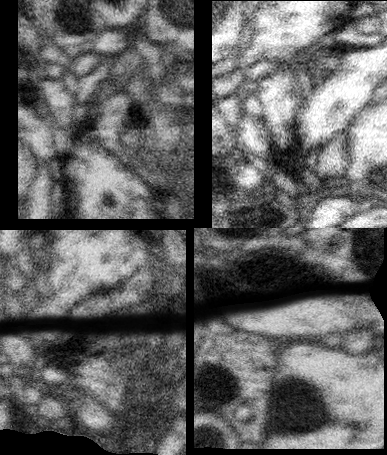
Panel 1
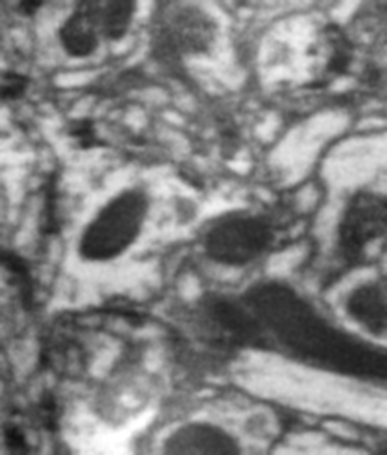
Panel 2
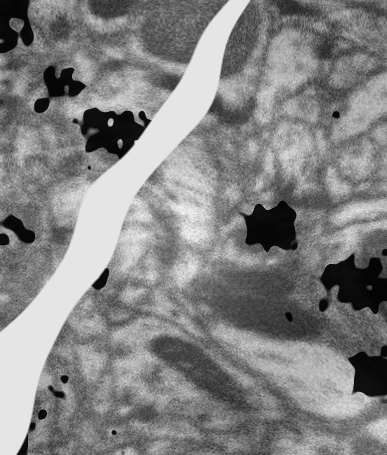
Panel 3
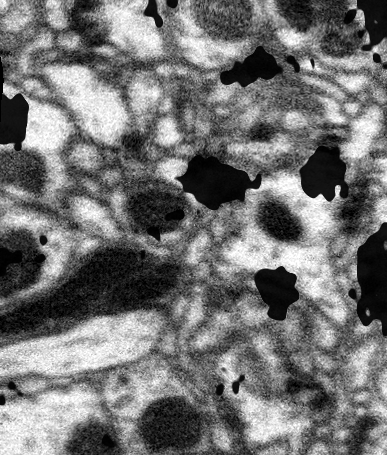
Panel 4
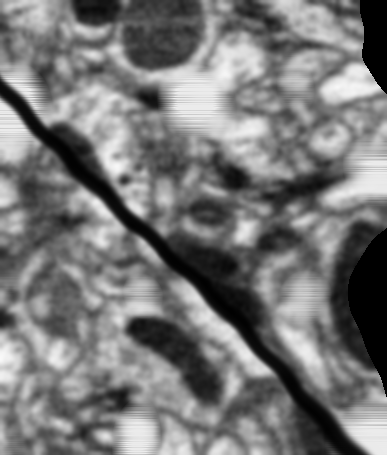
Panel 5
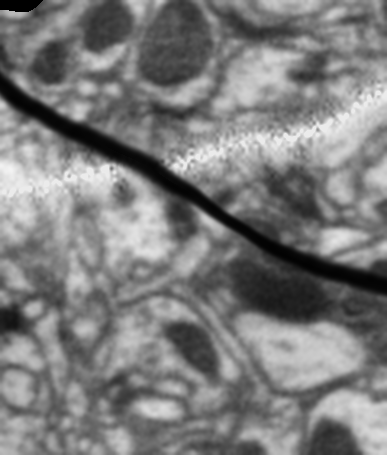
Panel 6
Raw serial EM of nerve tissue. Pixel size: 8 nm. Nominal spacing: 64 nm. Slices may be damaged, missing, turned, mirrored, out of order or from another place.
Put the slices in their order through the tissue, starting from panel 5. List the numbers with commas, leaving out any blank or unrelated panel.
5, 3, 6, 1, 4, 2

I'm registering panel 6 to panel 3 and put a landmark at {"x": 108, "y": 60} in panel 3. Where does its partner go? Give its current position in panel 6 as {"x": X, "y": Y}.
{"x": 102, "y": 91}

